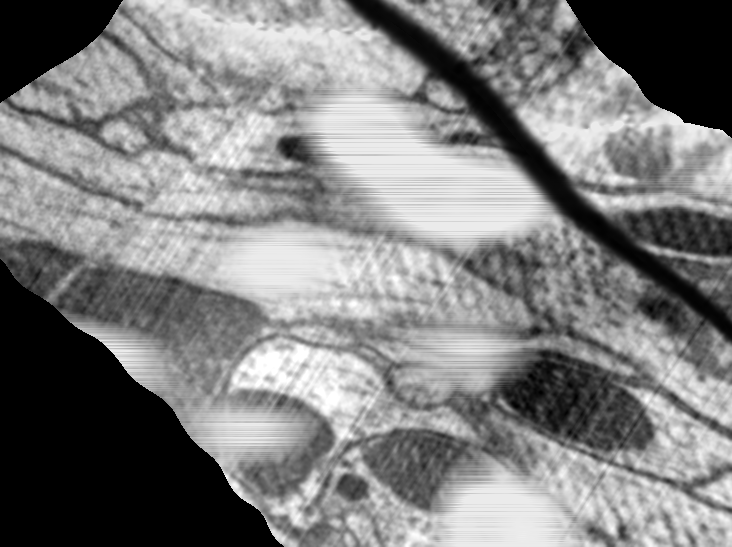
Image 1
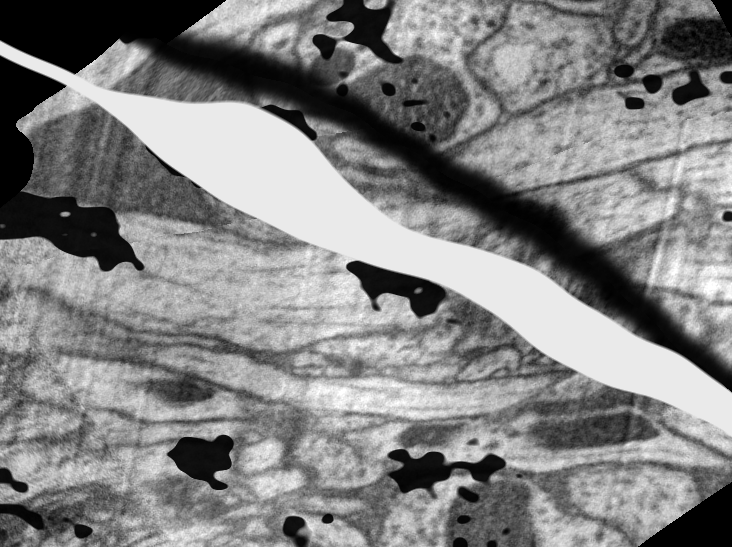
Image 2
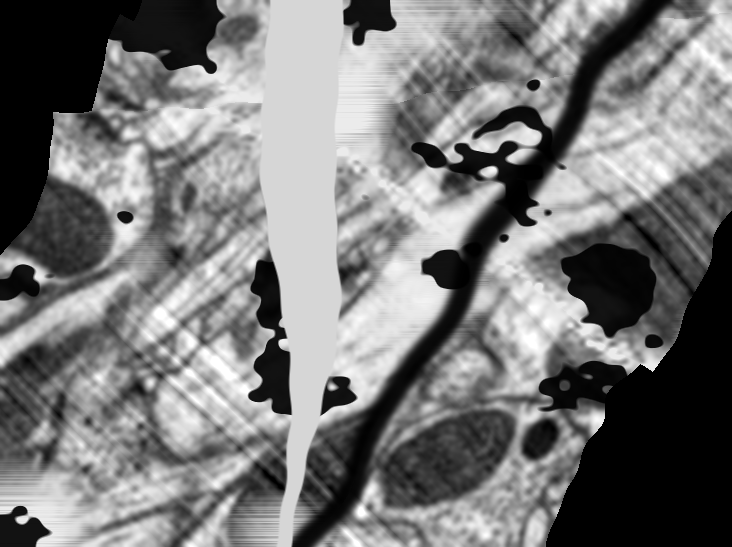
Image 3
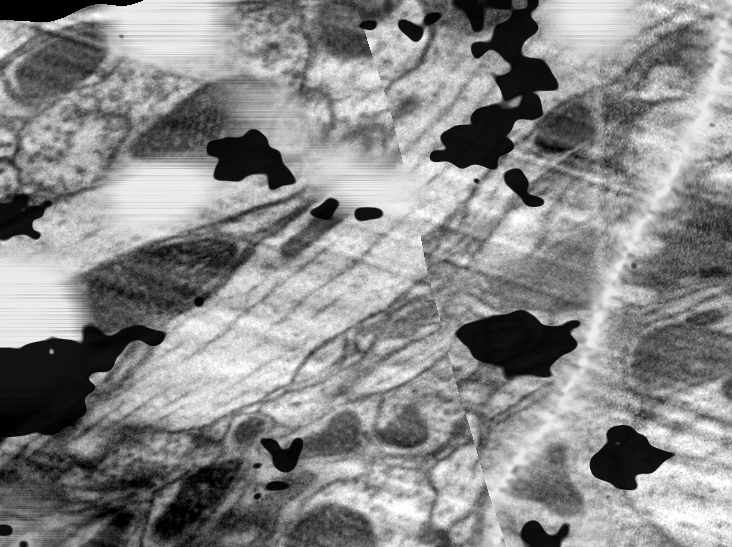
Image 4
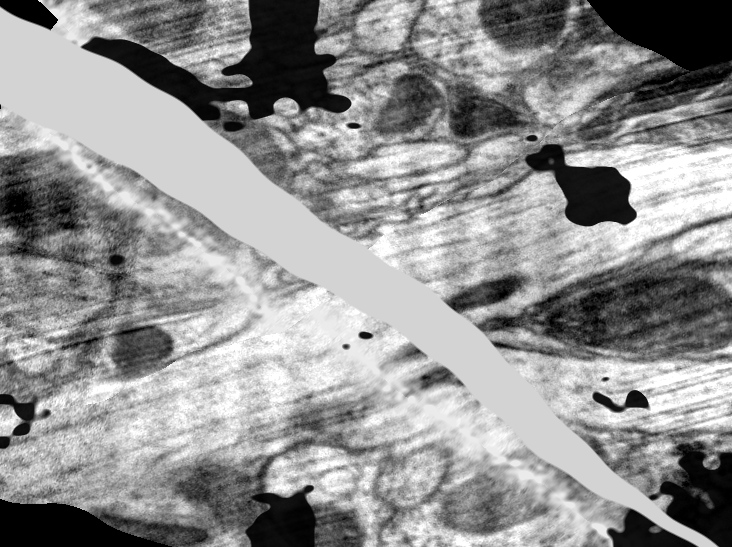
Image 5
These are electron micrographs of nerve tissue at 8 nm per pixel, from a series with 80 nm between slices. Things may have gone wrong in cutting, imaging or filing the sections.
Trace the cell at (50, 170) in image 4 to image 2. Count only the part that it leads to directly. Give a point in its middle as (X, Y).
(539, 54)

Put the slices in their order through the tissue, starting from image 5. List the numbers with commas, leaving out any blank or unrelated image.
5, 4, 3, 2, 1

